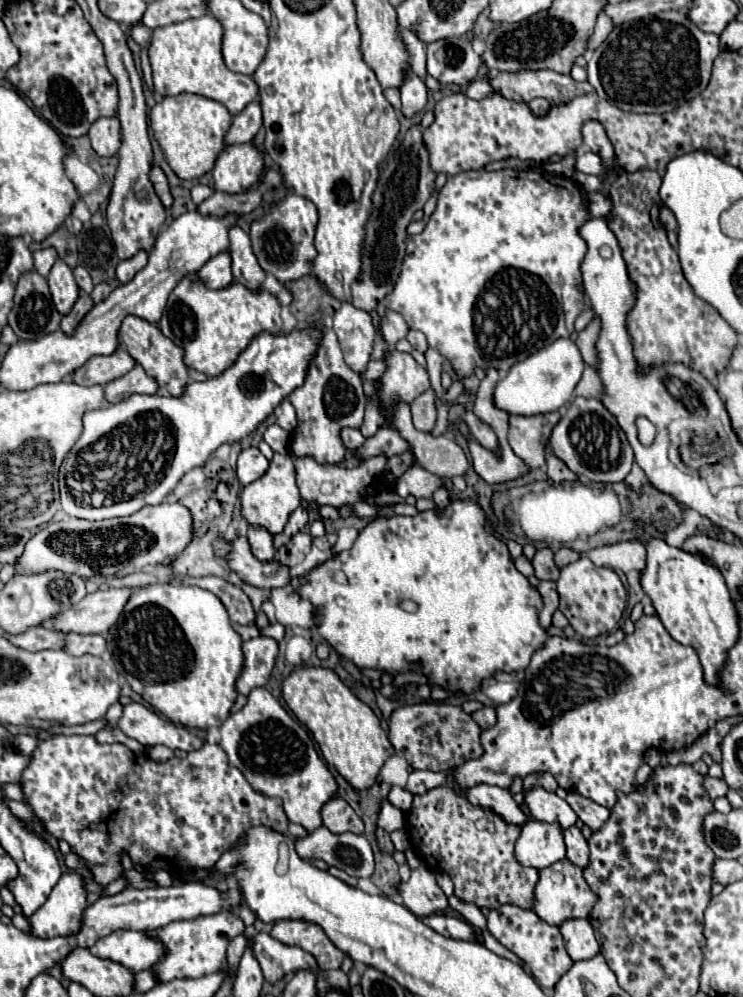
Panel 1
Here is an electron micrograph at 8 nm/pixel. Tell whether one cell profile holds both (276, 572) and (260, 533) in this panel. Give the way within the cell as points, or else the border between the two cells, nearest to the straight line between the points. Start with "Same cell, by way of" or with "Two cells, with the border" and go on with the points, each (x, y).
Two cells, with the border (243, 534), (245, 538), (248, 538), (248, 543), (251, 547), (252, 553), (260, 561), (266, 562), (276, 559)

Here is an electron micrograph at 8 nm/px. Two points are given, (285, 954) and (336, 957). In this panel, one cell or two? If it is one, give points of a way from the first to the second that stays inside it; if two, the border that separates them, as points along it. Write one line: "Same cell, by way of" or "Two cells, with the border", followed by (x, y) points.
Two cells, with the border (269, 933), (274, 939), (286, 945), (300, 947), (301, 950), (313, 955), (313, 958), (316, 958), (317, 966), (322, 971)

